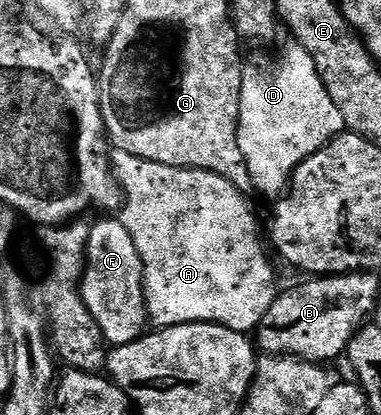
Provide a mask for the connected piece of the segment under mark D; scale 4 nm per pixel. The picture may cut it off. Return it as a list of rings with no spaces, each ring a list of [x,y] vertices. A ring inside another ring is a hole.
[[[291,43],[275,65],[263,61],[244,68],[237,139],[249,167],[252,188],[269,200],[281,197],[296,167],[309,155],[324,149],[344,129],[341,111],[329,97],[317,73],[317,63],[313,63],[313,55],[305,47]]]

